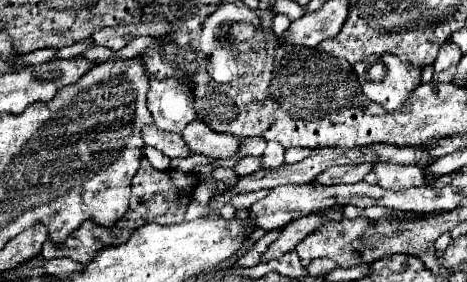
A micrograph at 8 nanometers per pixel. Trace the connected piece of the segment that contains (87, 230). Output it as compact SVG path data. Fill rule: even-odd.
M85 222L75 232L69 234L69 238L65 240L63 246L55 246L51 242L45 242L41 256L45 260L67 256L67 258L77 260L81 264L89 264L89 260L93 260L93 256L97 252L101 252L101 248L105 248L105 246L117 246L117 244L101 242L101 226L93 224L93 222Z

